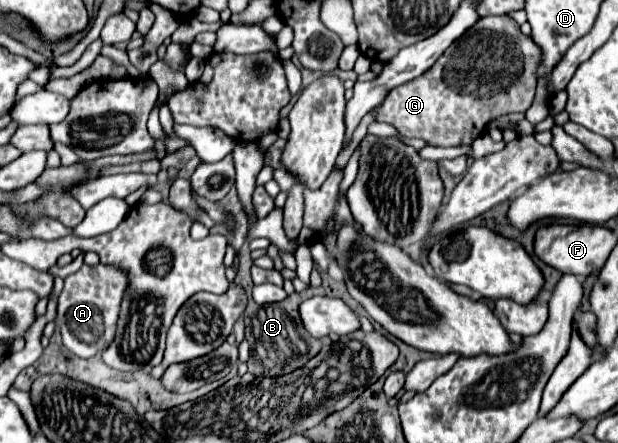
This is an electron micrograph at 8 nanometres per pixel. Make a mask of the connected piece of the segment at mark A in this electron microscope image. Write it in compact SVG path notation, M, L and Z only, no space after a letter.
M81 266L65 278L65 288L59 296L55 324L61 330L63 344L81 358L99 356L115 338L119 306L127 288L127 274L115 266Z

